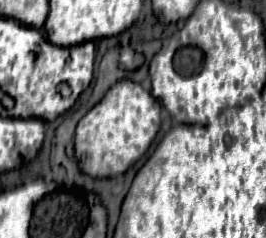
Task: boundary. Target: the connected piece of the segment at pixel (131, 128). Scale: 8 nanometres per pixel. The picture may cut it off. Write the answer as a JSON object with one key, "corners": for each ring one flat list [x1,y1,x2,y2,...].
{"corners":[[117,81,103,99,77,123,75,159,89,177,123,175,137,159,145,155,161,125,161,105,139,83]]}

